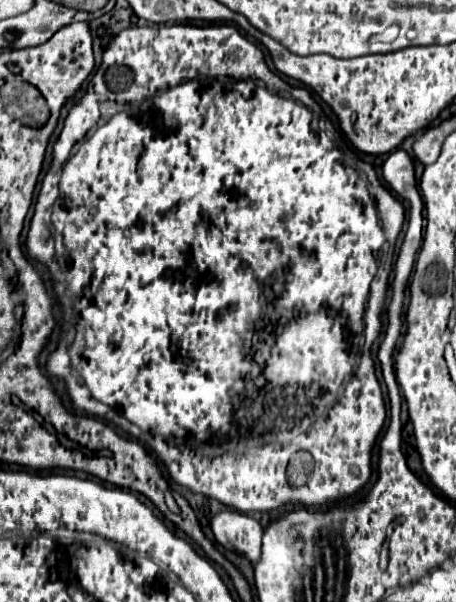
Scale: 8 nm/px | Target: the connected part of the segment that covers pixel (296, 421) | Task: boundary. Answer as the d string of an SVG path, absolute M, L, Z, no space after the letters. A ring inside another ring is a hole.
M233 25L129 27L111 39L111 43L107 45L107 49L103 53L103 63L95 71L95 75L89 83L89 89L87 86L88 84L84 83L74 97L76 99L67 101L61 109L57 127L47 145L41 173L33 193L32 204L25 217L20 237L21 248L25 257L27 253L23 240L26 240L27 237L27 249L29 249L31 257L39 259L47 267L55 265L57 259L61 265L61 270L56 268L55 274L60 275L60 278L52 279L55 283L55 289L59 290L58 301L60 302L57 303L63 314L63 333L59 342L59 328L58 330L55 328L52 332L51 353L56 348L57 351L51 355L49 367L53 371L53 365L57 365L57 375L61 375L61 371L65 373L61 377L67 383L67 391L71 391L73 405L77 409L89 411L91 415L107 417L115 425L121 425L123 431L137 437L143 445L147 445L157 455L157 459L165 465L167 473L171 475L171 479L175 483L179 483L179 485L183 485L195 493L203 493L207 497L213 497L219 503L229 505L229 507L243 511L243 513L247 513L247 511L275 511L287 503L295 503L295 505L303 503L307 507L331 505L343 497L355 495L357 491L361 491L365 487L365 483L371 477L371 455L369 453L371 453L371 447L375 445L375 439L377 439L377 435L385 423L385 403L383 403L379 381L375 377L369 349L381 331L381 313L384 312L388 299L390 273L387 271L385 263L377 271L377 261L379 261L379 253L381 253L383 243L385 243L383 253L387 257L395 249L397 235L401 233L401 227L405 221L405 209L403 209L401 201L397 197L393 197L387 187L383 187L383 183L375 175L373 167L365 165L361 169L367 173L369 191L371 191L371 197L375 201L369 197L367 183L363 179L359 179L359 175L353 167L343 165L341 151L335 149L335 145L325 135L325 131L321 131L313 125L311 111L303 103L299 103L291 97L283 99L277 95L277 91L283 91L283 81L275 73L269 71L269 67L265 65L261 49L255 47L253 43L249 43L245 37L241 37ZM109 101L125 105L125 109L121 109L115 115L111 113L107 119L101 119L101 105L109 103ZM85 135L87 135L87 141L81 143L79 151L75 155L71 155L73 145L77 141L81 141ZM51 215L53 215L53 225L55 225L55 249L51 243ZM363 321L365 321L365 345L361 347L361 363L359 363L357 371L353 373L353 377L349 379L349 383L345 385L345 389L337 401L341 385L345 383L347 375L355 367L355 355L357 353L353 349L351 339L353 339L353 333L363 333Z

